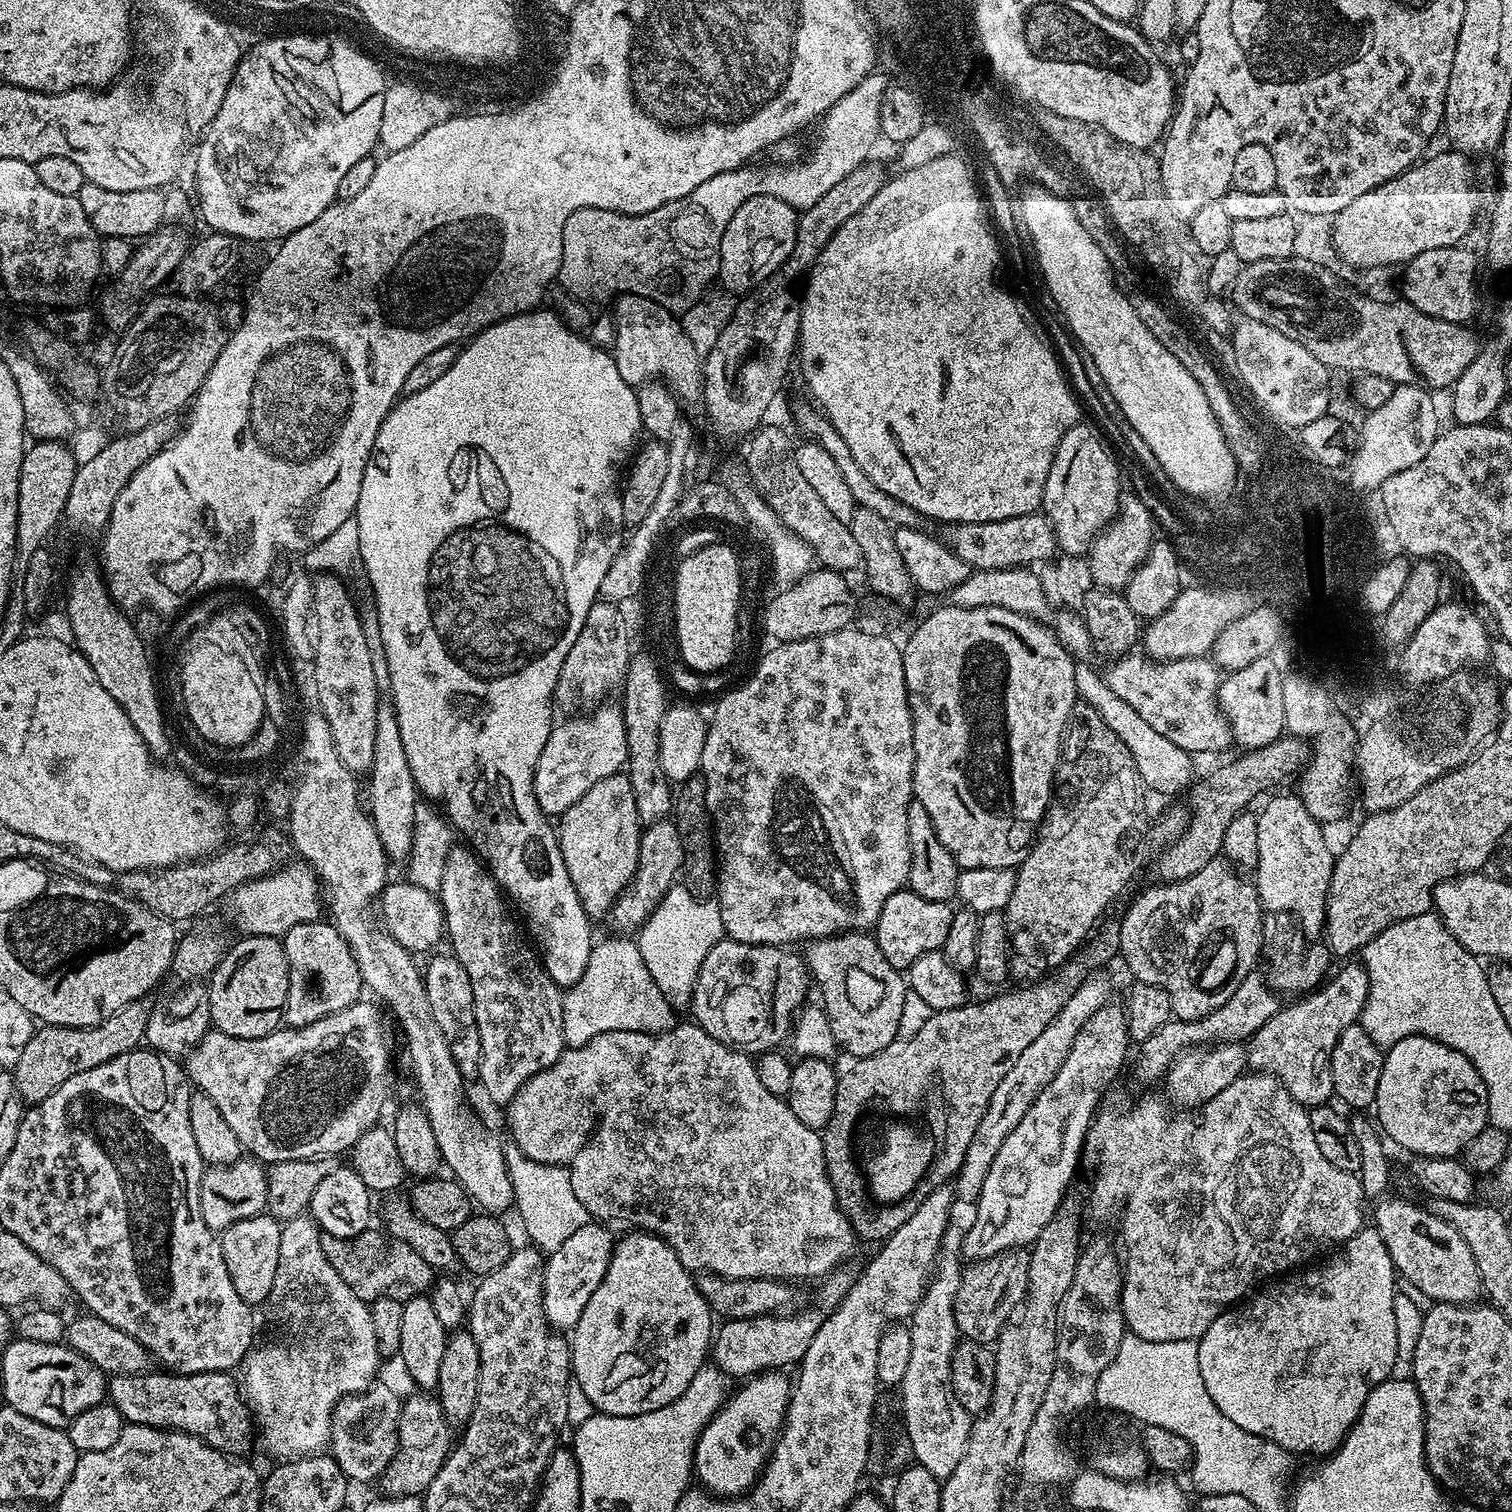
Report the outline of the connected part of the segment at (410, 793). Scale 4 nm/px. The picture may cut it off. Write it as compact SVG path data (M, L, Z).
M388 702L379 706L377 733L374 740L374 762L368 774L368 789L373 793L372 812L370 813L384 852L391 861L405 861L413 846L413 824L415 806L420 800L410 764L406 759L406 750L402 743L401 730L398 728L395 708Z

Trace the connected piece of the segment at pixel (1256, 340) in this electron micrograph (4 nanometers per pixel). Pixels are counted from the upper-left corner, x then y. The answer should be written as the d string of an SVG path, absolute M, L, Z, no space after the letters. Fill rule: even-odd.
M1253 320L1237 323L1231 329L1231 338L1232 360L1241 382L1278 423L1298 430L1306 426L1306 422L1314 422L1314 418L1329 415L1328 403L1332 400L1332 392L1328 389L1330 369L1318 362L1302 342L1294 342L1294 338L1286 338L1282 330Z

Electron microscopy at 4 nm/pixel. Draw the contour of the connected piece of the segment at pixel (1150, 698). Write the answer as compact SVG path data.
M1133 650L1126 656L1111 661L1106 671L1110 690L1127 702L1147 724L1170 738L1182 750L1224 752L1233 747L1232 725L1220 708L1221 669L1211 659L1182 658L1181 660L1154 660L1147 654Z

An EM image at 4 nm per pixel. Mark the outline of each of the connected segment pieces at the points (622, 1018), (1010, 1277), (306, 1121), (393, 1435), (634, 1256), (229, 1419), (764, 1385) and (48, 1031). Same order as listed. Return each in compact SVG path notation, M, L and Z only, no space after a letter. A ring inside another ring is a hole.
M616 938L620 940L604 940L593 943L590 962L578 978L578 982L573 988L567 989L563 993L564 1001L562 1002L562 1030L564 1031L564 1042L567 1047L581 1048L586 1046L598 1034L607 1032L617 1032L626 1030L627 1032L651 1032L653 1031L656 1016L657 1004L663 1001L664 995L662 990L658 990L658 982L650 978L650 970L646 970L646 962L642 962L640 947L636 945L635 939Z
M1024 1250L999 1252L988 1260L969 1263L963 1269L958 1294L954 1298L954 1322L961 1337L978 1344L991 1345L999 1337L1001 1328L1009 1323L1013 1313L1023 1305L1029 1278L1030 1258Z
M357 1002L351 1004L346 1010L338 1010L334 1014L324 1016L318 1022L310 1022L310 1026L301 1028L290 1028L281 1026L275 1032L266 1034L262 1038L234 1038L230 1034L210 1030L200 1041L192 1047L192 1051L186 1057L186 1071L189 1081L199 1091L207 1094L222 1110L222 1118L226 1118L230 1130L238 1134L238 1142L241 1149L249 1157L255 1158L265 1165L288 1162L290 1159L320 1160L324 1157L336 1158L339 1152L347 1153L366 1134L366 1130L377 1127L381 1123L380 1115L384 1112L384 1103L388 1100L388 1095L392 1092L392 1044L388 1041L388 1032L384 1029L384 1020L380 1017L380 1012L375 1008L377 1005Z
M373 1383L365 1392L358 1392L355 1396L343 1396L332 1415L332 1443L330 1455L338 1462L342 1474L349 1481L368 1484L379 1481L380 1475L390 1466L398 1446L398 1418L400 1417L401 1397L396 1397L396 1392L388 1384Z
M639 1230L629 1232L629 1236L615 1241L612 1261L598 1290L590 1294L582 1318L570 1329L575 1387L577 1384L581 1394L596 1407L593 1409L605 1416L637 1416L670 1406L690 1386L690 1378L704 1367L714 1339L712 1308L702 1298L693 1273L678 1262L678 1254L661 1236Z
M149 1370L142 1374L122 1374L121 1376L113 1376L106 1384L106 1400L116 1407L118 1414L122 1414L122 1418L129 1424L141 1424L142 1426L150 1426L151 1428L166 1428L177 1432L185 1432L194 1438L198 1438L202 1442L206 1442L211 1448L216 1448L220 1452L227 1454L232 1458L243 1457L243 1452L248 1452L252 1448L252 1440L254 1444L254 1417L248 1407L247 1400L242 1395L241 1385L238 1383L237 1377L227 1372L207 1372L206 1374L190 1374L189 1376L177 1376L167 1370Z
M769 1370L745 1379L740 1389L724 1401L712 1421L700 1431L692 1466L697 1481L714 1496L731 1498L743 1496L756 1485L788 1413L788 1398L793 1385L780 1370Z
M144 1000L130 1002L126 1006L122 1006L122 1010L118 1010L118 1014L110 1014L110 1018L106 1018L98 1026L89 1028L37 1027L32 1033L30 1042L26 1042L26 1046L19 1049L17 1056L20 1057L16 1060L16 1069L11 1069L10 1072L12 1080L16 1083L16 1095L25 1105L39 1106L55 1088L62 1086L62 1082L66 1082L66 1078L74 1078L74 1074L82 1074L82 1070L94 1070L94 1066L102 1066L102 1062L110 1062L110 1058L118 1058L118 1054L126 1054L141 1047L144 1031L152 1013L152 1008L146 1005Z

